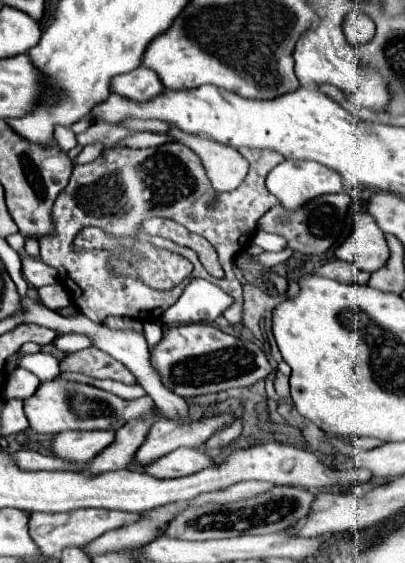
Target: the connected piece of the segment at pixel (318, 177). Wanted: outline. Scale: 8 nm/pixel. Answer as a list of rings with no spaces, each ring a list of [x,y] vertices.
[[[285,160],[285,162],[281,162],[267,174],[267,188],[279,200],[279,204],[291,212],[295,208],[301,208],[301,204],[307,204],[307,200],[313,200],[315,196],[337,194],[337,192],[345,190],[343,178],[337,172],[333,172],[331,168],[323,168],[323,164],[315,164],[313,160]]]

